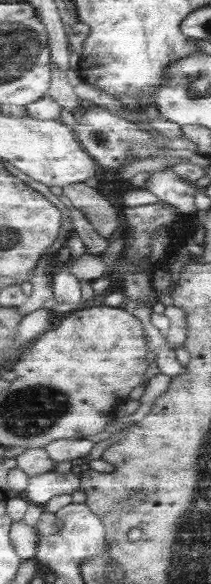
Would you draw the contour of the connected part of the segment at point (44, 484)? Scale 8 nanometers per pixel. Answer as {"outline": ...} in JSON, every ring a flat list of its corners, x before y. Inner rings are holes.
{"outline":[[54,470,30,477,25,492,30,504,45,505,56,496,73,494,82,487,82,477,75,472,59,473]]}

